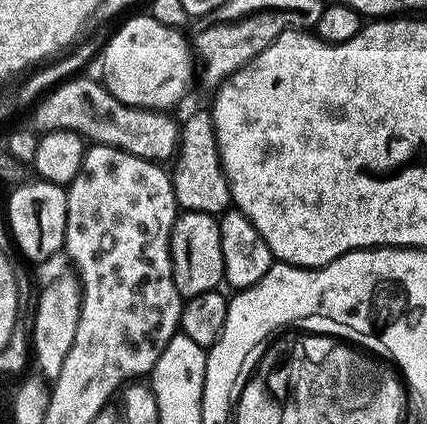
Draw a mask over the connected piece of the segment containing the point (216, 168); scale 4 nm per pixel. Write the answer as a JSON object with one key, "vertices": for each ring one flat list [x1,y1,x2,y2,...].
{"vertices":[[210,112,191,113,187,117,187,122,185,120,182,122,178,148,169,169,169,176,175,192,175,204,180,210,212,215,227,212,232,204,231,192,223,174,223,165,219,162,215,125,211,121]]}

